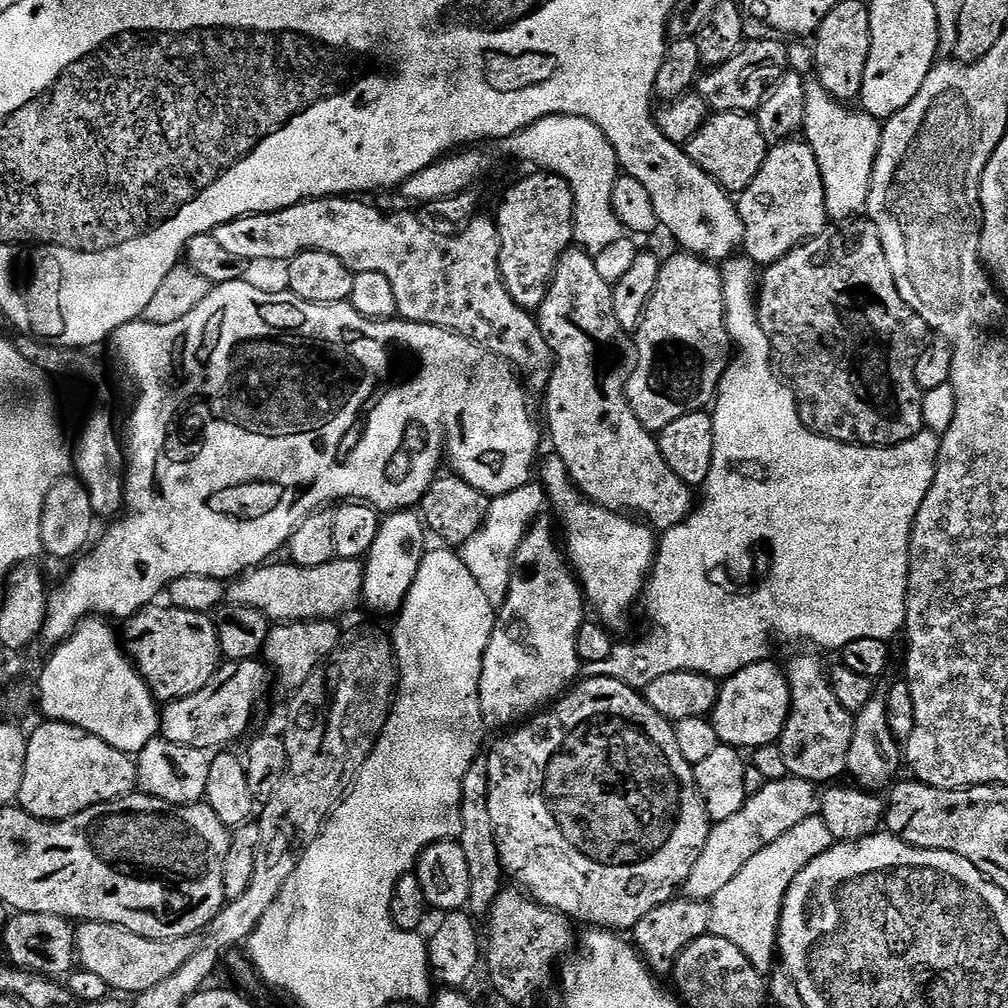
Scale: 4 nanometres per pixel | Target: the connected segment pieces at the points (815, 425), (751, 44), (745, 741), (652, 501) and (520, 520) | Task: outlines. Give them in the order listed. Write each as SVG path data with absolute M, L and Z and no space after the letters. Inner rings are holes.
M853 218L829 223L817 236L812 236L805 244L799 244L787 252L783 258L774 261L763 269L764 277L758 280L758 295L756 298L756 317L760 329L768 339L771 359L783 377L793 395L796 396L796 409L802 422L811 432L825 436L831 440L841 440L843 444L863 444L866 448L893 448L907 440L912 440L925 431L922 418L922 389L915 382L903 384L906 380L906 366L911 366L918 358L920 349L924 347L930 336L928 323L898 294L898 286L894 282L894 274L890 274L890 262L886 262L886 250L882 250L882 238L878 238L878 230L867 218Z
M749 39L725 64L709 68L697 79L694 88L713 113L746 112L755 113L769 88L784 77L789 71L787 47L779 39L752 40Z
M769 658L754 662L720 684L720 693L716 705L712 707L710 719L721 745L737 750L751 750L779 741L792 699L785 669L781 665L779 668L774 660Z
M569 246L561 253L556 263L552 280L548 284L548 293L542 302L542 306L538 309L538 323L540 333L547 338L548 345L552 347L554 361L556 360L556 369L553 370L552 377L548 380L548 389L544 392L544 412L548 415L548 432L552 435L553 446L556 447L553 448L555 455L560 456L562 462L566 462L566 470L568 471L568 477L572 479L572 483L593 504L597 504L603 508L609 508L612 512L631 514L633 517L647 522L653 529L667 530L683 524L686 517L694 511L694 496L692 500L693 489L686 482L682 482L682 478L678 478L678 474L674 474L674 470L670 470L670 466L666 466L666 458L662 458L660 448L656 444L656 436L646 431L642 426L642 422L638 422L634 410L628 404L627 398L624 397L624 385L621 377L612 376L612 359L616 356L616 339L621 339L622 336L620 323L616 321L616 315L614 314L612 285L606 282L606 278L601 278L598 275L598 266L596 265L595 259L589 253L585 252L583 248Z
M538 480L523 484L517 490L508 491L504 495L493 497L489 501L482 526L472 538L468 538L467 542L460 546L459 553L466 563L466 568L477 579L478 586L497 610L507 598L512 562L517 548L529 527L543 513L545 509L543 506L544 504L546 506L547 500L544 485Z

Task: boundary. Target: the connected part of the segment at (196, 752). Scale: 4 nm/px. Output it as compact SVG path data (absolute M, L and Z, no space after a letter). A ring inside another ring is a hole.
M157 738L146 742L135 761L136 782L143 795L153 796L167 804L178 806L199 804L207 797L212 756L205 749L182 746L178 742Z

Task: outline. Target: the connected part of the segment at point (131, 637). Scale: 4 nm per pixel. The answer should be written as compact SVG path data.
M171 606L156 607L143 608L126 621L123 625L124 632L122 628L122 647L128 659L136 665L137 672L146 681L157 701L181 700L190 694L198 694L202 686L212 681L216 669L222 663L215 619L203 612L191 612Z

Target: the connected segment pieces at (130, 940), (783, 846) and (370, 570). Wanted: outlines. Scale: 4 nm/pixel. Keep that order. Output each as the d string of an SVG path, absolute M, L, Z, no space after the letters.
M89 920L76 928L76 959L79 967L90 974L98 974L102 982L113 993L139 994L158 986L158 982L170 978L174 970L178 970L196 953L198 940L196 936L182 938L142 938L122 926L103 924Z
M818 814L806 818L806 822L798 822L794 830L786 830L778 842L770 842L734 878L723 890L712 896L708 909L710 922L708 931L718 938L726 938L726 942L734 942L742 954L746 954L746 962L754 966L754 970L765 974L771 973L778 958L778 935L780 932L780 911L784 905L784 895L808 863L818 854L826 854L833 846L830 826Z
M412 510L389 513L380 524L374 546L364 562L363 590L361 597L374 611L384 614L399 613L417 577L418 566L426 551L426 528L423 519Z

